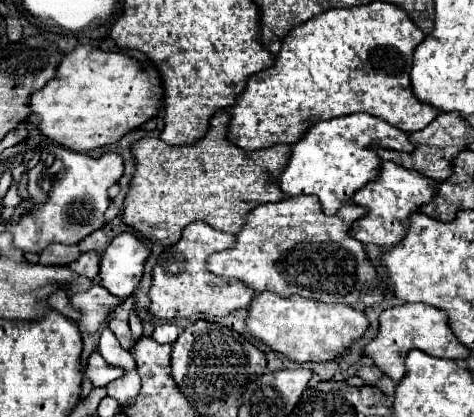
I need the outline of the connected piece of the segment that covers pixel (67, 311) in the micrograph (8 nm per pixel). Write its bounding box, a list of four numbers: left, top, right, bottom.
[47,290,79,320]

